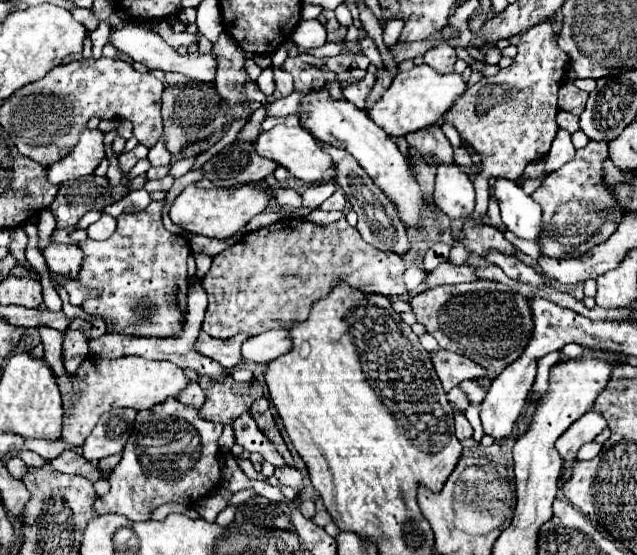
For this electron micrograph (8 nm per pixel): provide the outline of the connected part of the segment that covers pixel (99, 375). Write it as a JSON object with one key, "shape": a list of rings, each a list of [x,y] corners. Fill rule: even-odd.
{"shape":[[[123,356],[119,360],[91,358],[83,362],[83,368],[71,376],[73,382],[73,414],[63,418],[63,440],[69,446],[81,446],[89,436],[91,428],[97,424],[99,416],[111,408],[133,408],[151,410],[155,404],[167,398],[177,398],[183,388],[187,388],[189,378],[183,368],[167,360],[147,360],[141,356]]]}

